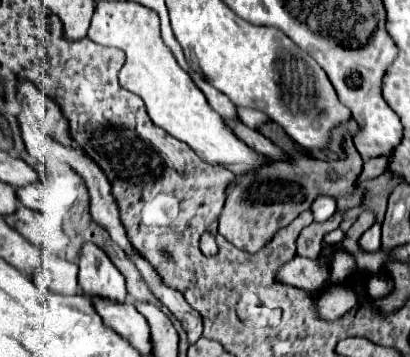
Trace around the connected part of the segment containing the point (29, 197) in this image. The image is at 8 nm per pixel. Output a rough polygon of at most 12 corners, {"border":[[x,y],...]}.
{"border":[[40,181],[16,189],[24,207],[40,213]]}

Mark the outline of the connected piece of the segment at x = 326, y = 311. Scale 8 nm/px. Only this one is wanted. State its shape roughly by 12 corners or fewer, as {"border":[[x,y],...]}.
{"border":[[332,285],[320,294],[318,315],[338,319],[356,305],[354,291]]}

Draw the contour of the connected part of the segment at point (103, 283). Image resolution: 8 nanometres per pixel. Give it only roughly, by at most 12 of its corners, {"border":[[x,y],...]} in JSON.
{"border":[[92,243],[80,249],[82,293],[124,301],[122,273]]}

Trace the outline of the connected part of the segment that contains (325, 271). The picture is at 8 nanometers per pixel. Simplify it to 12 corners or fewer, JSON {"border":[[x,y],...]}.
{"border":[[330,255],[294,257],[278,275],[300,289],[322,289],[330,281]]}

